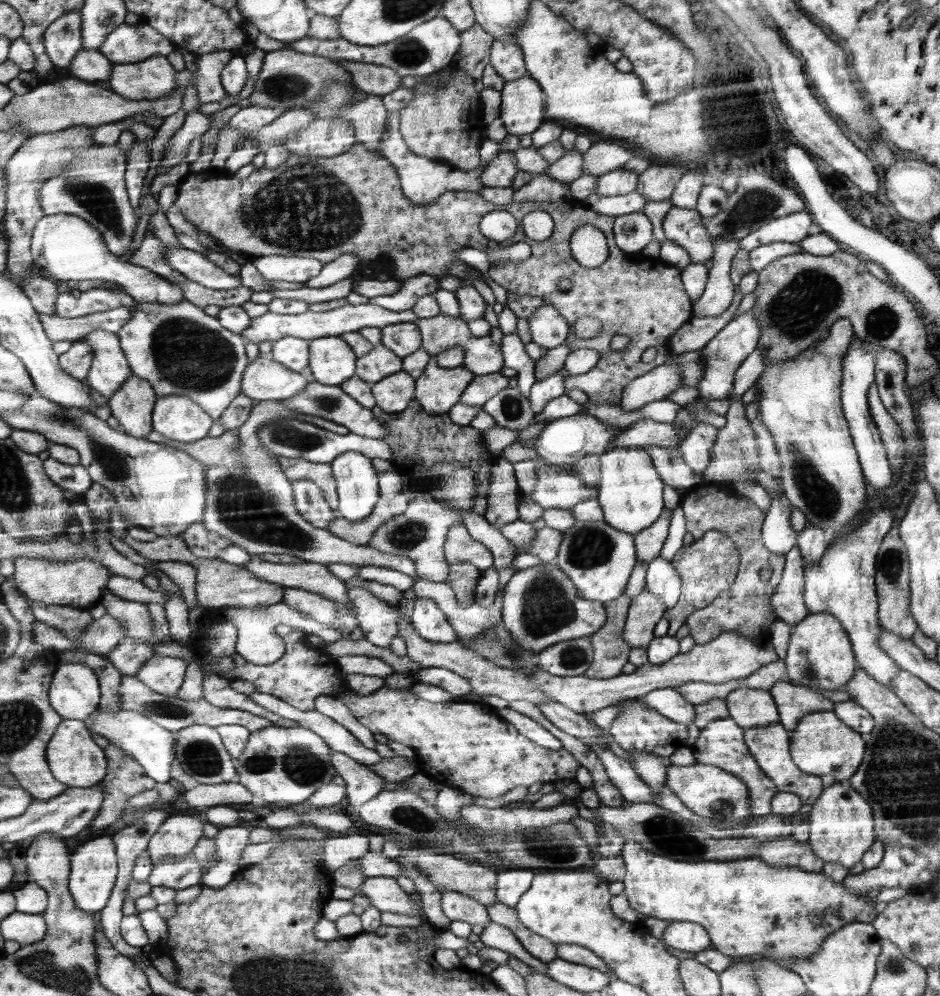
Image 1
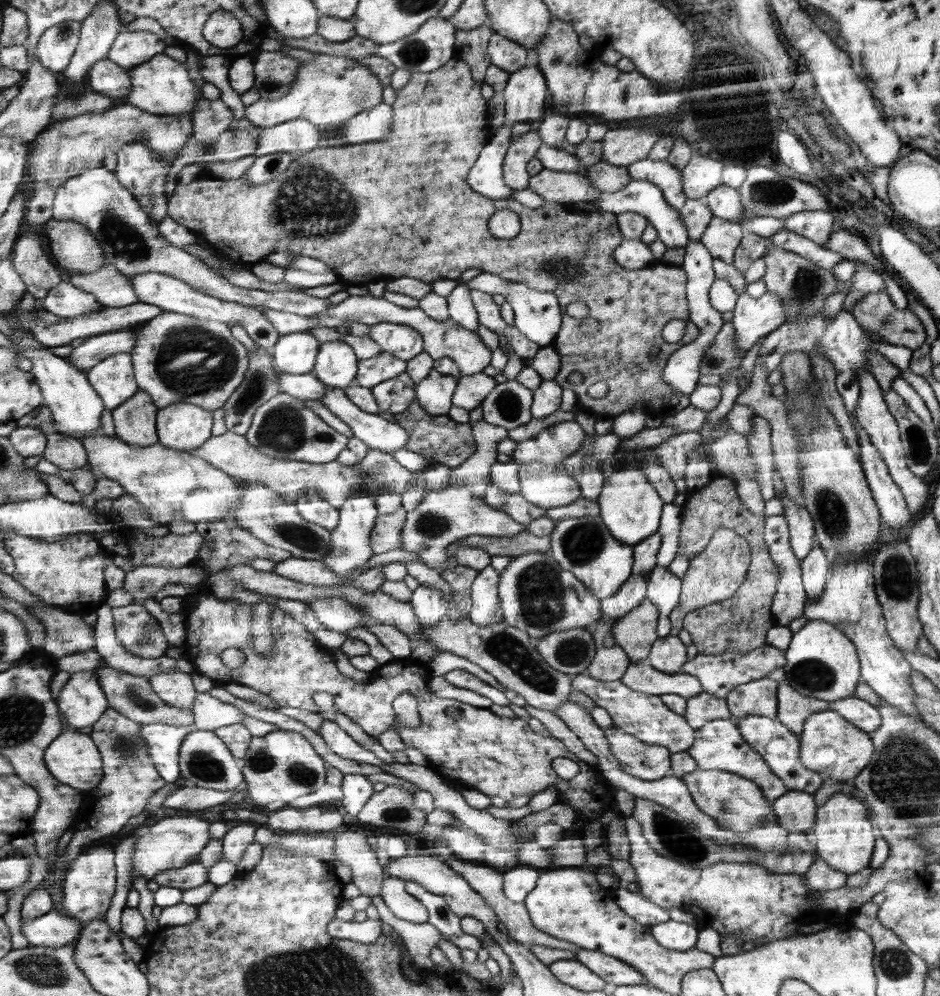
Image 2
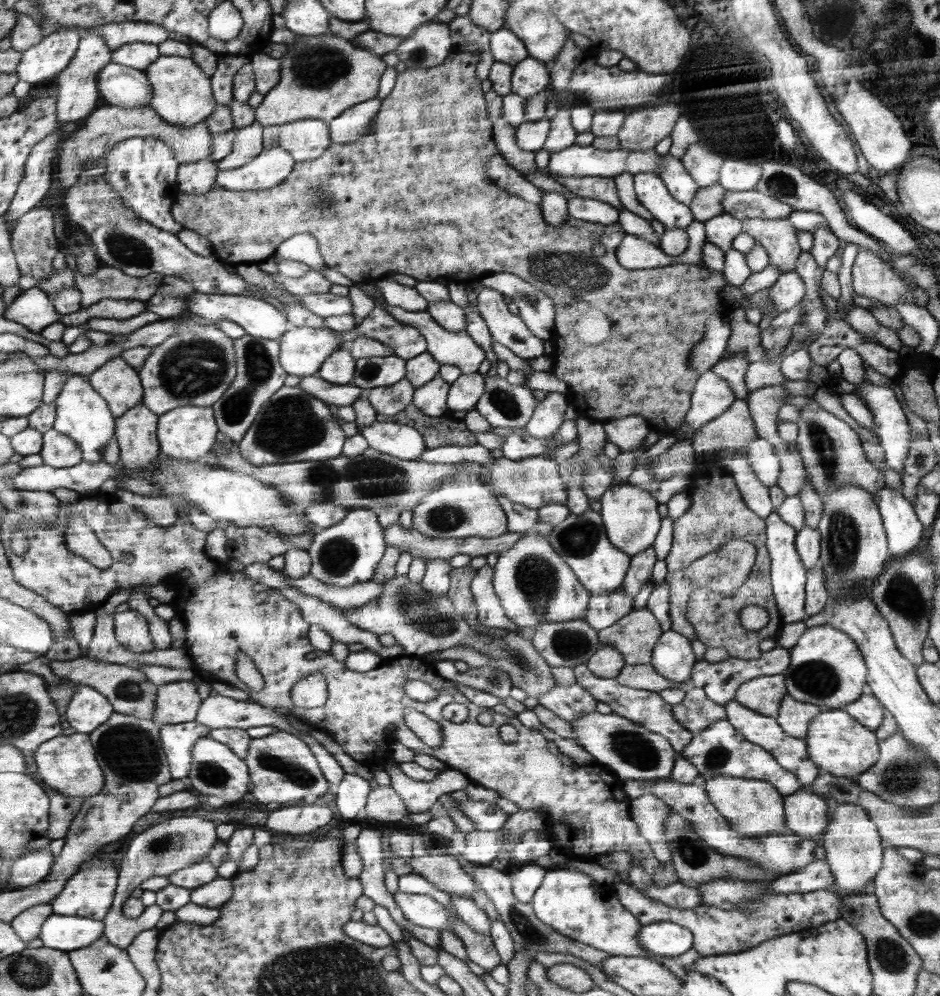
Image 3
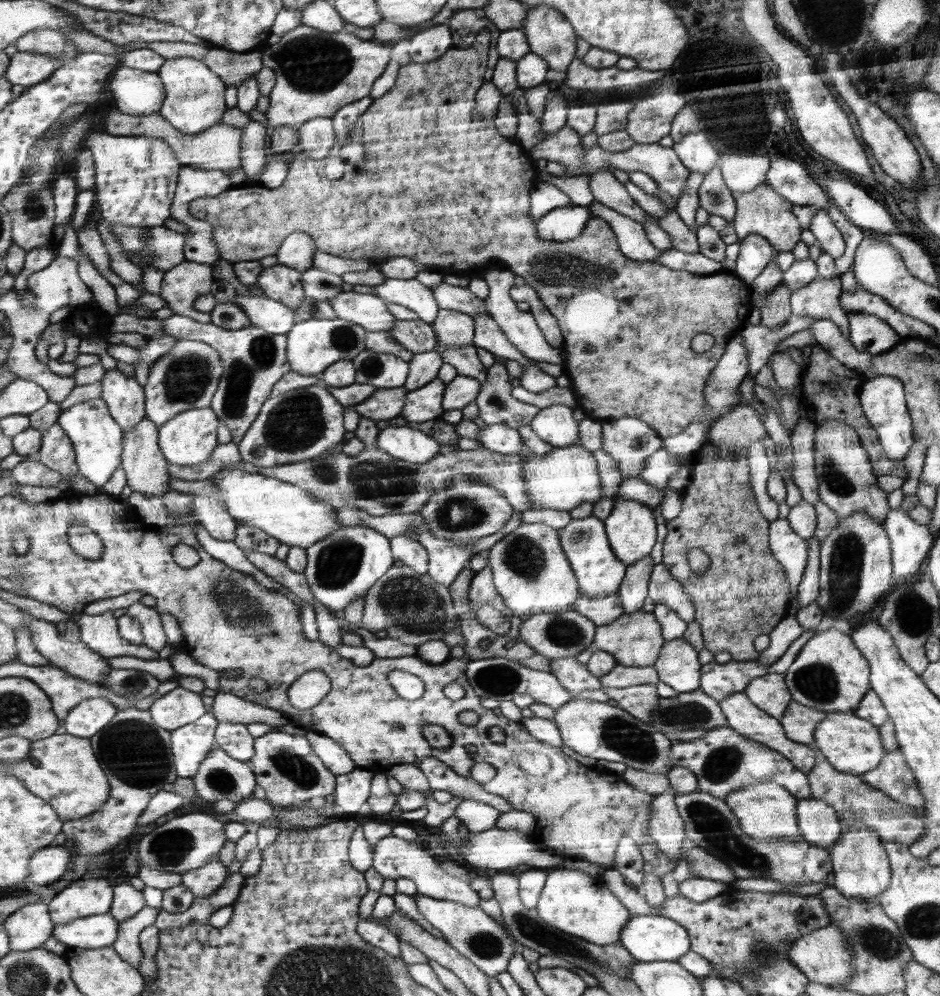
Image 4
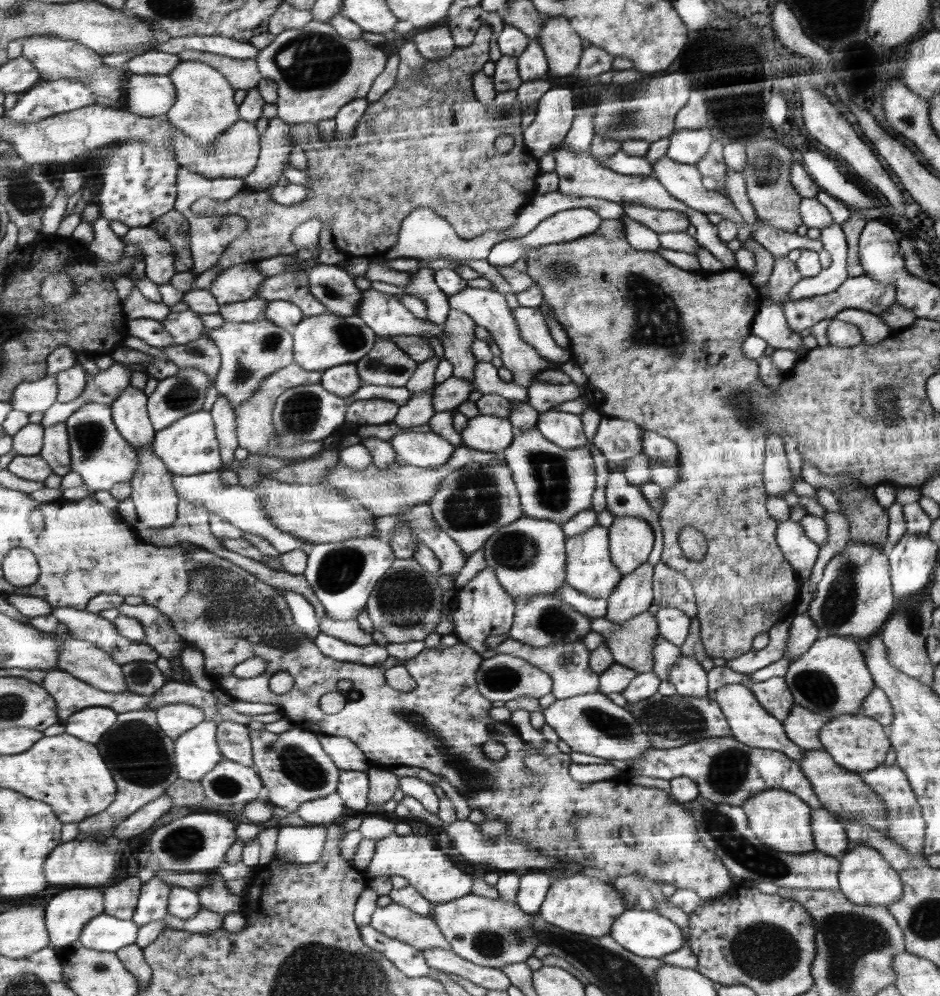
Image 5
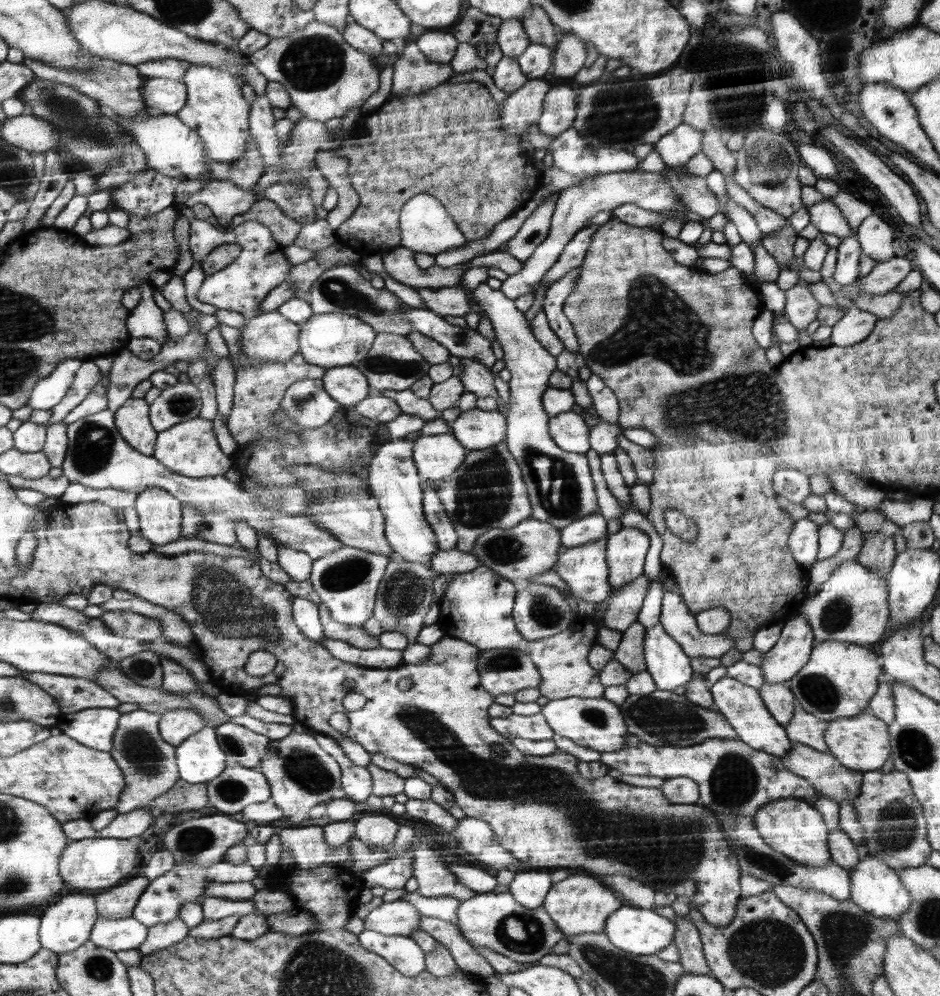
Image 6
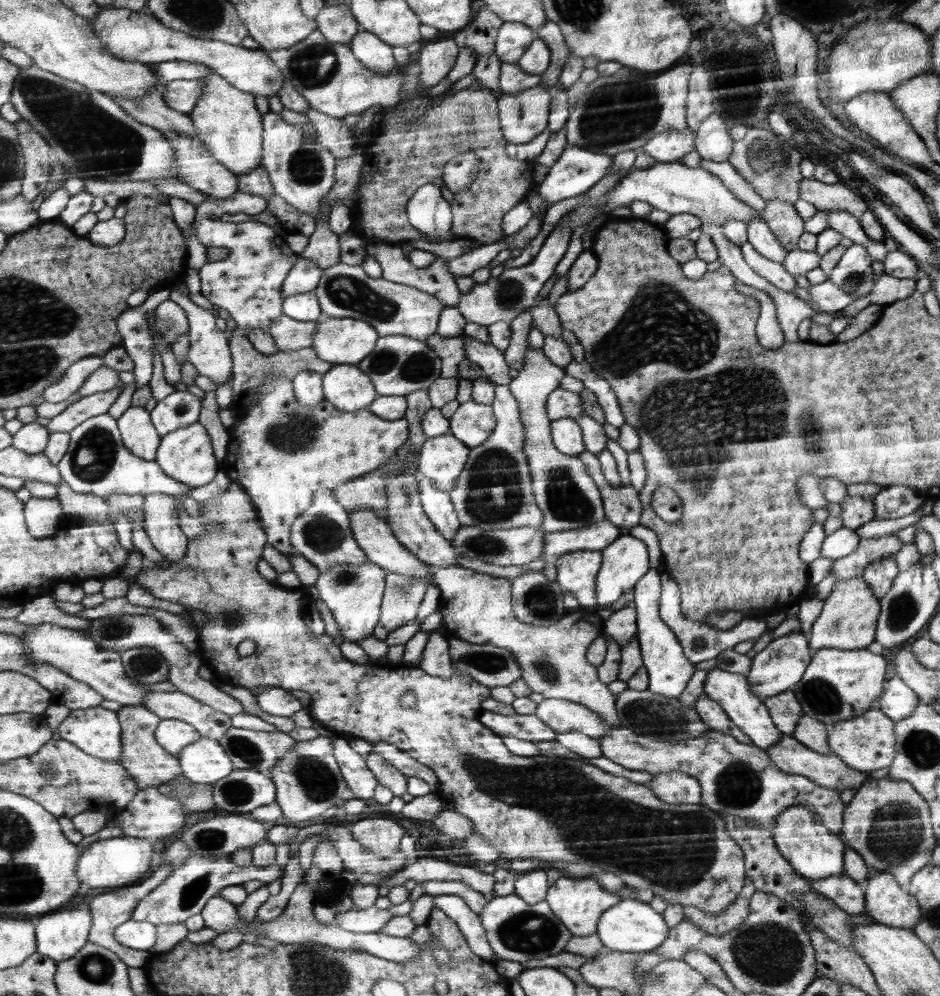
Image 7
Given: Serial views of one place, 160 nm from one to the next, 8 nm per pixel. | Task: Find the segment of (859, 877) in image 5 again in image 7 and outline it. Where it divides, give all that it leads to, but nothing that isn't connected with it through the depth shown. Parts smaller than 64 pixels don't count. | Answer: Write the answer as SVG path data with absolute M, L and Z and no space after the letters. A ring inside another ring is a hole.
M886 871L874 872L862 884L865 913L875 922L910 929L921 920L921 907L917 898Z

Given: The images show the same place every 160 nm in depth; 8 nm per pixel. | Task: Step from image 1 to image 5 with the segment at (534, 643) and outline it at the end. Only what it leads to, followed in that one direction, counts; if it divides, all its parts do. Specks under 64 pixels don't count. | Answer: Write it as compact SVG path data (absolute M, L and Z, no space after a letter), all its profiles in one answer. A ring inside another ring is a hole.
M525 515L507 527L498 529L488 541L485 541L482 550L487 568L496 572L502 587L513 596L514 602L525 602L530 601L536 595L556 595L556 591L564 585L566 562L568 562L568 552L565 550L566 540L568 540L568 535L562 524Z

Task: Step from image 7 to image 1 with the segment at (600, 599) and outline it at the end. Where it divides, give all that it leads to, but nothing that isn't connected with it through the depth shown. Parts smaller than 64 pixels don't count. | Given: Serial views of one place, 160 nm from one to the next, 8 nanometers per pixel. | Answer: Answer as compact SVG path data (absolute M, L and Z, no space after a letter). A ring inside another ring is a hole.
M639 446L612 449L600 455L600 480L596 498L603 508L604 520L615 529L628 534L648 529L664 512L662 490L664 482L649 452Z

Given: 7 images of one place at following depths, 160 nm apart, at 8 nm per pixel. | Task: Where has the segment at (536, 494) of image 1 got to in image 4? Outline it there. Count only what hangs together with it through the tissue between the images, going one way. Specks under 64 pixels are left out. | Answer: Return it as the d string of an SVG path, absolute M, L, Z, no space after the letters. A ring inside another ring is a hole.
M480 446L474 450L440 452L432 461L418 464L394 458L378 447L366 447L356 456L338 453L309 461L262 467L259 472L300 486L336 508L352 505L372 516L419 512L428 504L429 498L444 489L456 474L476 474L501 491L514 509L524 512L533 508L527 480L523 477L523 464L527 460L529 458L520 453L500 454Z

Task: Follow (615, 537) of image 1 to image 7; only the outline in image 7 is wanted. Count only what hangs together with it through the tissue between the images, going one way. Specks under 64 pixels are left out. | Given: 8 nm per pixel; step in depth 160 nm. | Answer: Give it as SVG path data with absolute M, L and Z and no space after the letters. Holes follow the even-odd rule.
M581 550L561 555L555 563L558 571L556 583L562 590L573 594L581 608L597 609L596 578L601 570L602 558L604 558L602 551Z

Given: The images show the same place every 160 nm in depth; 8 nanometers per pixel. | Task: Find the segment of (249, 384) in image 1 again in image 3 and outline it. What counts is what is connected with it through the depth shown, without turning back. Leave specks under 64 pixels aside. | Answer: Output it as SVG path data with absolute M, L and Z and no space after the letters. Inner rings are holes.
M313 375L302 377L298 387L321 399L322 402L339 407L351 405L360 395L366 393L366 390L359 386L350 383L337 385Z

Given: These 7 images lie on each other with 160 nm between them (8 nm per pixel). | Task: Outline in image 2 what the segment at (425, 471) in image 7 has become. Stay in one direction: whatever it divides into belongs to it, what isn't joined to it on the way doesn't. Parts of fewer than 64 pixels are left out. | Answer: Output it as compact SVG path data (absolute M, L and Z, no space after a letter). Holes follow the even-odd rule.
M331 387L319 401L332 414L340 417L353 430L353 436L366 443L370 449L387 453L405 448L409 433L405 427L390 422L377 413L364 412L345 393L345 389Z

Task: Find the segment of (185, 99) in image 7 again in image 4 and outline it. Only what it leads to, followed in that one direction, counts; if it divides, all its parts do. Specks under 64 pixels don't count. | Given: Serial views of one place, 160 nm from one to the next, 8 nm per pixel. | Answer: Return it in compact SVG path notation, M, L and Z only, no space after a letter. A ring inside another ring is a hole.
M120 65L111 75L110 87L118 110L126 114L159 113L166 89L156 73Z

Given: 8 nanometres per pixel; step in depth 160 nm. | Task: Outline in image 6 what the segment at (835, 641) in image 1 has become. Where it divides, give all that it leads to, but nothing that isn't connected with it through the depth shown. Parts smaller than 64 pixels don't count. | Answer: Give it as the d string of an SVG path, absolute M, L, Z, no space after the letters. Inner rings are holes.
M828 640L816 644L808 664L786 684L793 691L796 705L819 719L829 722L834 718L857 717L864 708L868 708L868 702L872 701L876 688L879 688L878 676L882 674L883 666L878 664L878 657L864 645Z

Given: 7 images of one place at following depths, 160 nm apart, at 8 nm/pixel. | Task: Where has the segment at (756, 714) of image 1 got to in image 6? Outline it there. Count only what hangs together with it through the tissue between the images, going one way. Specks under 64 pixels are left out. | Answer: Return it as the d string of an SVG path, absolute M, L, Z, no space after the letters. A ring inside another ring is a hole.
M764 683L758 690L770 714L786 726L796 712L796 699L790 687L785 683Z

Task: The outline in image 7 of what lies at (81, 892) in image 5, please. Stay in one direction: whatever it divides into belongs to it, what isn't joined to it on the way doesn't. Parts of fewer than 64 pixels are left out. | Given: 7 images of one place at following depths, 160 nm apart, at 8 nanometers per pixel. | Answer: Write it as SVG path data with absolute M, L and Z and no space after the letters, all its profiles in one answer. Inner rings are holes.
M81 900L78 904L80 906L46 915L46 918L41 918L40 922L37 922L37 941L40 953L61 963L76 957L89 944L94 924L93 908L91 903L87 904Z

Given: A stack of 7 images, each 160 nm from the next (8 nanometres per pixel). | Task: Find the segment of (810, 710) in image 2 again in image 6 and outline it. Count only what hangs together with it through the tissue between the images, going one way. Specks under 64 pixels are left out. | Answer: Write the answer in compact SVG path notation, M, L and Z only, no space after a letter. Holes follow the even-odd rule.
M796 705L794 716L784 727L792 742L802 743L814 747L816 750L827 752L825 730L828 724L826 720L819 719L816 715L809 714L808 711L804 711L799 705Z

